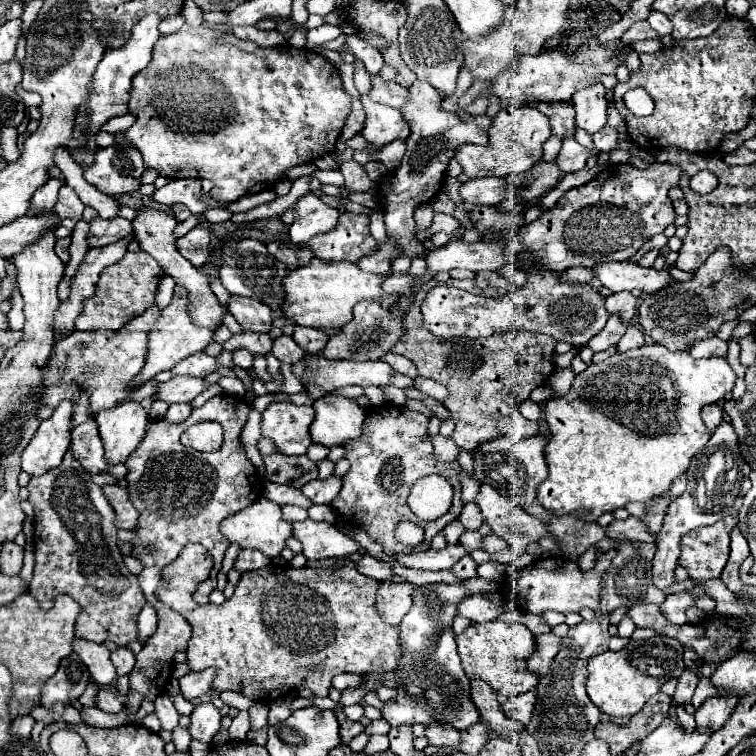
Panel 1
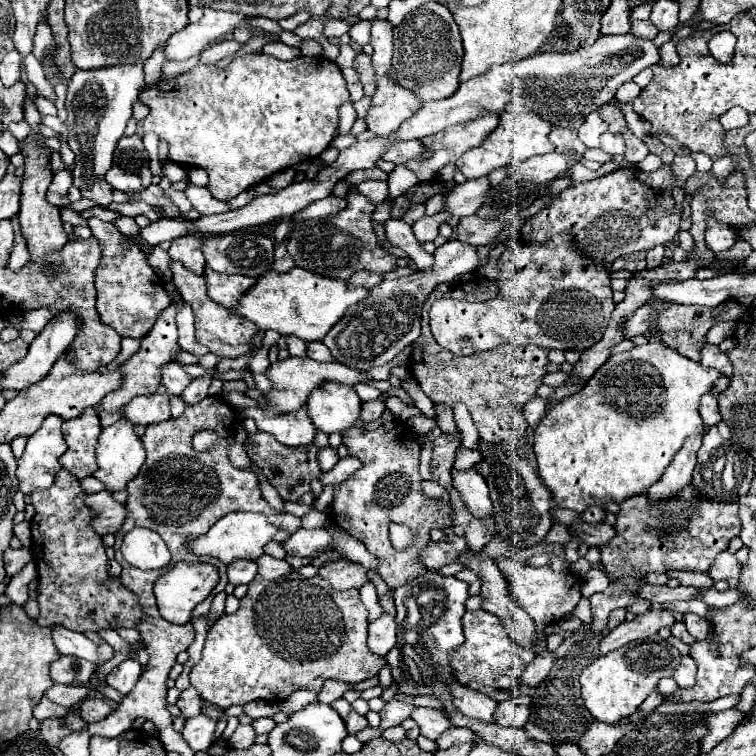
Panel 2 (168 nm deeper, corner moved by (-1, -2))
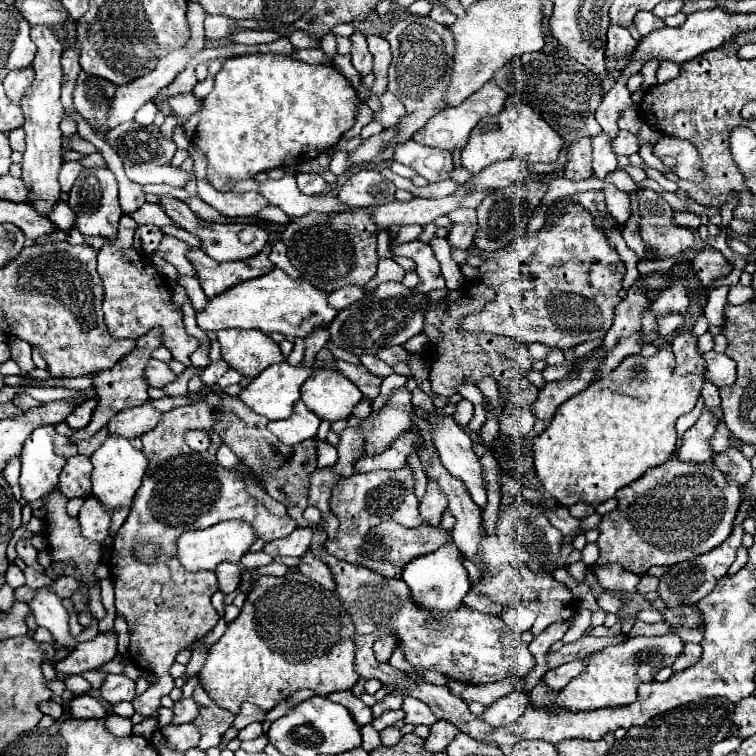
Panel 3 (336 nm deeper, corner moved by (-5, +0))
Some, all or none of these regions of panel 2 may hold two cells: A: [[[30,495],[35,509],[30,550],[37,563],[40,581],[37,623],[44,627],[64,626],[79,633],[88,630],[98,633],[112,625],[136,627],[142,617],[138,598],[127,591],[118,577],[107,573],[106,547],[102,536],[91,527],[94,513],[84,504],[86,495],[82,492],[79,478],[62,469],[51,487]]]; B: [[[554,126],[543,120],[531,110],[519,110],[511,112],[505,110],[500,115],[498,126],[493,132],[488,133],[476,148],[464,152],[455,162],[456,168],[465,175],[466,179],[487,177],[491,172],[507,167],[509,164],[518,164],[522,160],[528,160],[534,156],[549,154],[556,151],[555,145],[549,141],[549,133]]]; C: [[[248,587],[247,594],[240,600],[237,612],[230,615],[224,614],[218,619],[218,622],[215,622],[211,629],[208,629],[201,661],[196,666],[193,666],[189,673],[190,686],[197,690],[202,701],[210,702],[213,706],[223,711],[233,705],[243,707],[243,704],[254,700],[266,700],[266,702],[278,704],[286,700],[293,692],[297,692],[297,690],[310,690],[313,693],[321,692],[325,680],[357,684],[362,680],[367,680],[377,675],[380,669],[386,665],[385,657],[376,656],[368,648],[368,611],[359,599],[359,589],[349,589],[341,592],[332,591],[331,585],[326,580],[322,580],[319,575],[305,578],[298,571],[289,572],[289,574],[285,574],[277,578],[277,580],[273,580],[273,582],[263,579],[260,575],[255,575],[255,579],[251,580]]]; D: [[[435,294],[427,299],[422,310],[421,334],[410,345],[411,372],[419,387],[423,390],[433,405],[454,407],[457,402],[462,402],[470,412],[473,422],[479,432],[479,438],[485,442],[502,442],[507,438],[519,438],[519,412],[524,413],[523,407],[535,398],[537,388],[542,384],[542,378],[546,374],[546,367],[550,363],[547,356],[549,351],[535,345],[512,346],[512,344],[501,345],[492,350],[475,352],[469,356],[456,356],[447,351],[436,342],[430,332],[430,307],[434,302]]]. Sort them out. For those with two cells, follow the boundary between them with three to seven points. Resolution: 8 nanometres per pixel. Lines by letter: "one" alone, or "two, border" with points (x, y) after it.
A: one
B: one
C: one
D: one

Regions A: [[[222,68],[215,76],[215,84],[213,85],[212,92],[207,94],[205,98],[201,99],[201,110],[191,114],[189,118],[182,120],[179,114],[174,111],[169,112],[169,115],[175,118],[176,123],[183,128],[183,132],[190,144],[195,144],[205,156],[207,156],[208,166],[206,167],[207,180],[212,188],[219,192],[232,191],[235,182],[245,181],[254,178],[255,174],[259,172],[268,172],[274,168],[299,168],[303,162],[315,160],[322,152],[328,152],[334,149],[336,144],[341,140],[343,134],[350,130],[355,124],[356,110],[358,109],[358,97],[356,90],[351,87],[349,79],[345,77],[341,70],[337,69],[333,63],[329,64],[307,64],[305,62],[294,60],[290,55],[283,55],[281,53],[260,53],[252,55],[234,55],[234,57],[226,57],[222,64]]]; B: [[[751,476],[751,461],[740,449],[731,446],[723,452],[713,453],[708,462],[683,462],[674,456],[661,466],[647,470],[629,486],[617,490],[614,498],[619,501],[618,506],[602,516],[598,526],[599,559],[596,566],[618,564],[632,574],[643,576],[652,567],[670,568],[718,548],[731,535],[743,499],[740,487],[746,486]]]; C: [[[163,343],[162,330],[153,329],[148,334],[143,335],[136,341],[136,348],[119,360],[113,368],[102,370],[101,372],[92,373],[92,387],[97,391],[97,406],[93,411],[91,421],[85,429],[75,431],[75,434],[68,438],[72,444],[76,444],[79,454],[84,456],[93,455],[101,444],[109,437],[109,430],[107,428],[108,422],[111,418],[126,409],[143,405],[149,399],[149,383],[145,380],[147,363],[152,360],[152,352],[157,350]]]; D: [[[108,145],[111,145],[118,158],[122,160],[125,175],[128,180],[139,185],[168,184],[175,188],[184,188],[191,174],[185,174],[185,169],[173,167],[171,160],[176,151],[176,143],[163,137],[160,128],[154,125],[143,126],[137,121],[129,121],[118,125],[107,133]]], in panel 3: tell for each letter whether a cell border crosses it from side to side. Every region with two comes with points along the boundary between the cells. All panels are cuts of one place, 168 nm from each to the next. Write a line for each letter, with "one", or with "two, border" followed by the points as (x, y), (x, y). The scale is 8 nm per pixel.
A: one
B: two, border (712, 460), (711, 464), (715, 468), (728, 480), (734, 481), (740, 486)
C: two, border (106, 426), (101, 427), (93, 435), (75, 443)
D: one

